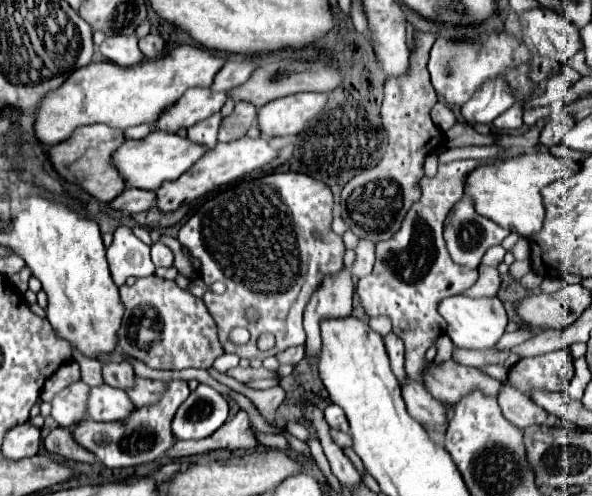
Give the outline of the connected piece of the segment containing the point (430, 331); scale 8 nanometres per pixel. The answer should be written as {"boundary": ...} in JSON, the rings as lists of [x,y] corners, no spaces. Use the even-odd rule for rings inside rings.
{"boundary":[[[450,161],[438,167],[436,177],[424,177],[420,181],[422,197],[410,207],[406,213],[402,229],[390,239],[380,241],[376,245],[376,265],[372,275],[362,277],[358,281],[356,293],[370,317],[388,315],[392,319],[392,331],[406,345],[406,373],[410,379],[420,381],[420,371],[424,367],[424,353],[432,345],[436,337],[446,333],[446,321],[438,313],[438,305],[442,299],[450,295],[458,295],[464,289],[472,287],[478,279],[476,269],[468,269],[456,265],[446,249],[442,239],[442,223],[448,211],[462,199],[466,173],[476,169],[478,165],[492,163],[490,161]]]}

